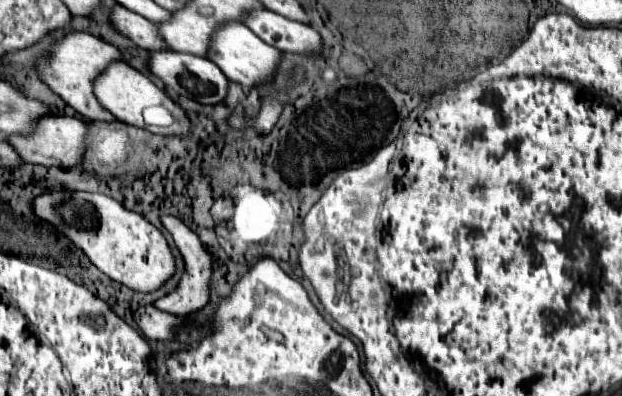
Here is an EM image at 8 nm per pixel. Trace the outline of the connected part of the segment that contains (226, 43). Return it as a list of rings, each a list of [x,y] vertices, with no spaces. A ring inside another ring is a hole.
[[[224,21],[214,29],[208,41],[208,59],[214,61],[228,79],[238,81],[240,85],[252,87],[252,85],[272,79],[272,75],[276,73],[276,65],[280,61],[280,51],[266,45],[246,25],[238,21]]]

